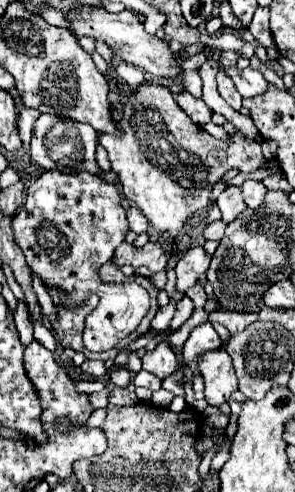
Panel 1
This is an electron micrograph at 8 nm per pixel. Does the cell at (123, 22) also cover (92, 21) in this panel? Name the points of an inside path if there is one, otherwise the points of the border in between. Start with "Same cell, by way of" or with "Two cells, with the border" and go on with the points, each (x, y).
Same cell, by way of (109, 26)

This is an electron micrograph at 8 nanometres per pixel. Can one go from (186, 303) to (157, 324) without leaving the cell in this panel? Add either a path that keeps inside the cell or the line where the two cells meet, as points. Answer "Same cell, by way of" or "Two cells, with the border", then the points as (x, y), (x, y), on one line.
Two cells, with the border (170, 328), (171, 320), (173, 320), (173, 316), (176, 312), (176, 303)

